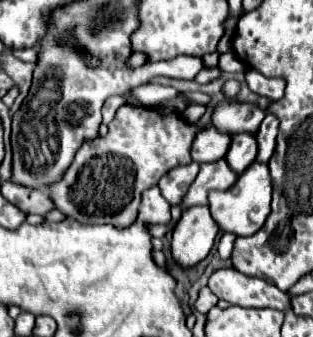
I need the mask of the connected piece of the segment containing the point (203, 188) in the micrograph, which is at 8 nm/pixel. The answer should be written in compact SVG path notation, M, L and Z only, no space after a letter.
M223 158L217 162L211 162L211 164L201 164L201 170L199 170L195 182L191 184L191 188L187 190L187 194L183 196L181 206L183 208L207 206L207 194L211 190L231 188L235 180L237 180L237 174L227 166L227 162Z

